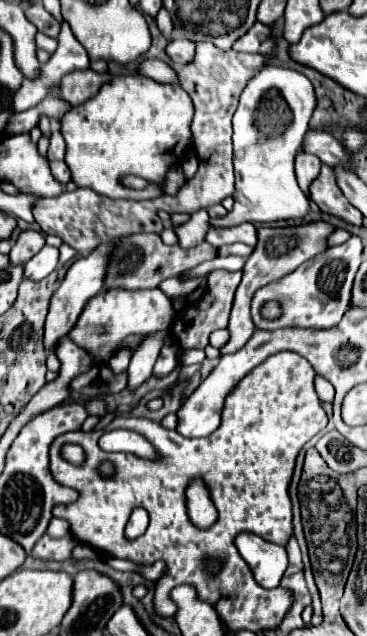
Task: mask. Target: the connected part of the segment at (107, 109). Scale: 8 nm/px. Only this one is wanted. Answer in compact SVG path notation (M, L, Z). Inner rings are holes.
M116 76L112 82L100 88L100 92L76 106L62 118L62 136L66 140L66 164L72 170L72 180L78 186L88 186L98 194L108 198L130 198L130 200L148 200L164 194L162 184L166 172L172 166L178 166L186 160L188 150L192 148L192 122L194 106L186 90L182 86L158 84L150 78L142 76ZM134 174L148 180L144 190L130 190L120 184L120 176Z

